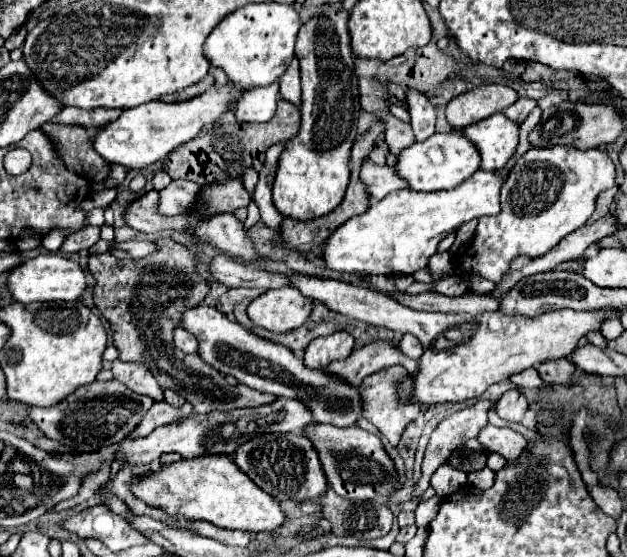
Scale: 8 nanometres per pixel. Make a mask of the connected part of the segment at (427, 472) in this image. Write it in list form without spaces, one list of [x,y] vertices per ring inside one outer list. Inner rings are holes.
[[[475,401],[473,405],[467,405],[451,413],[437,425],[425,451],[423,473],[415,487],[415,495],[421,495],[425,489],[429,489],[431,475],[439,465],[447,461],[453,449],[463,447],[467,439],[473,439],[475,433],[479,433],[479,429],[487,425],[487,415],[493,409],[493,405],[495,405],[493,401]]]

